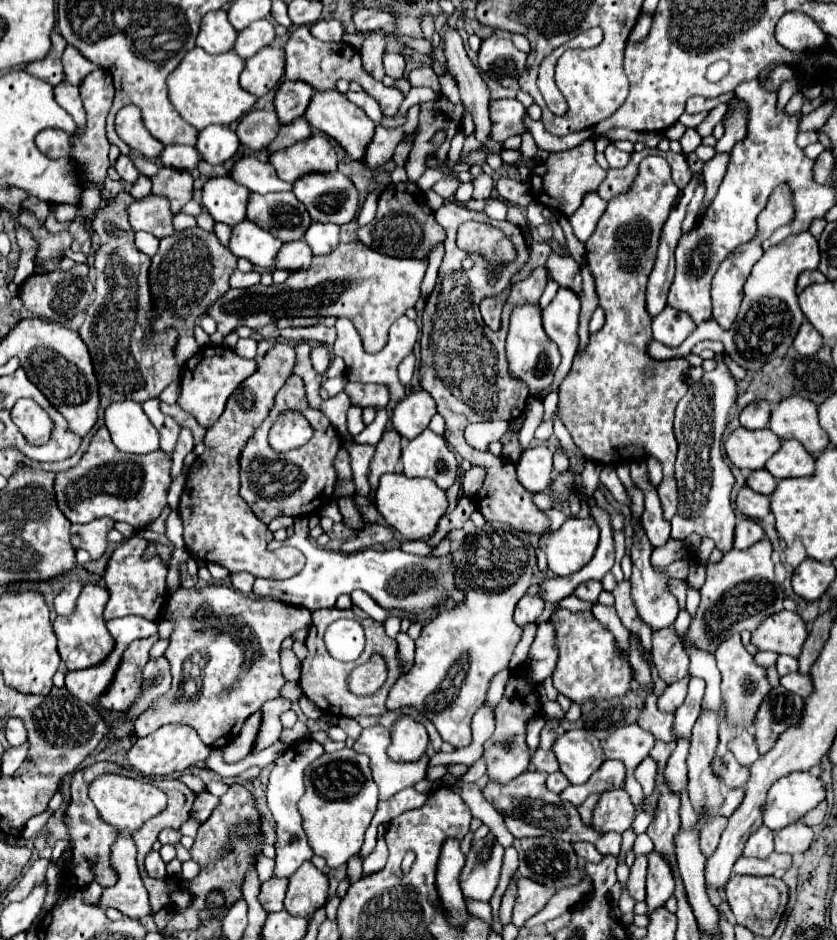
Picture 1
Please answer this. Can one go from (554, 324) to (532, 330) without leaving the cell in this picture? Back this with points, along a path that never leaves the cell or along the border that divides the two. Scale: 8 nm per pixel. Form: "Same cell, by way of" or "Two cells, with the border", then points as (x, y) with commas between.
Two cells, with the border (531, 392), (542, 391), (542, 389), (549, 387), (553, 383), (555, 372), (562, 360), (559, 347), (547, 336), (543, 328), (542, 311)

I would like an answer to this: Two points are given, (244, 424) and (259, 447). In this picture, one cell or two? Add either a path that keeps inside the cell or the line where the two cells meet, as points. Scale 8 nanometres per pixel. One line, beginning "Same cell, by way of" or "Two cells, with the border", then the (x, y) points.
Two cells, with the border (243, 499), (240, 495), (239, 464), (242, 449), (268, 416), (268, 413), (274, 406), (275, 396), (283, 386)

